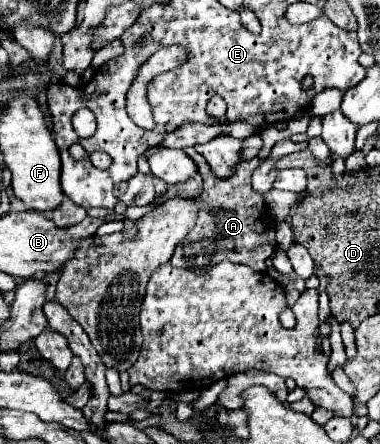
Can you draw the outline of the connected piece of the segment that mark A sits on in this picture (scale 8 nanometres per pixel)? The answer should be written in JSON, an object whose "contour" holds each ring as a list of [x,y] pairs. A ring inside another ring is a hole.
{"contour":[[[286,139],[277,143],[265,159],[253,158],[241,161],[239,168],[235,170],[235,176],[227,180],[219,180],[213,176],[211,168],[207,168],[207,162],[203,156],[199,156],[193,148],[187,148],[185,154],[193,158],[197,164],[199,174],[203,176],[203,192],[197,202],[197,220],[191,232],[177,244],[171,264],[177,268],[185,268],[191,272],[207,272],[207,268],[213,268],[221,260],[245,264],[249,268],[255,268],[257,272],[265,272],[265,260],[275,252],[275,226],[271,226],[271,218],[265,206],[265,200],[261,194],[255,194],[251,188],[251,172],[261,164],[263,160],[277,160],[283,156],[300,152],[307,147],[307,141],[294,143]]]}

